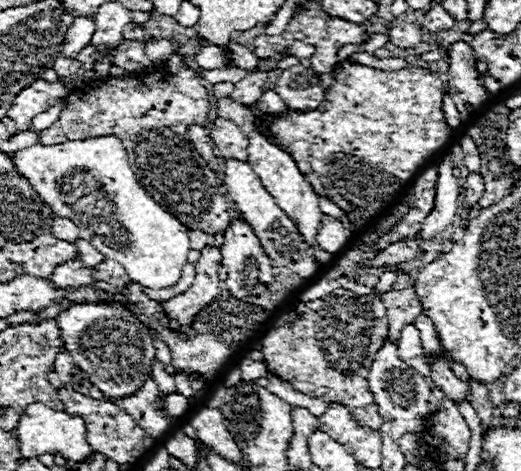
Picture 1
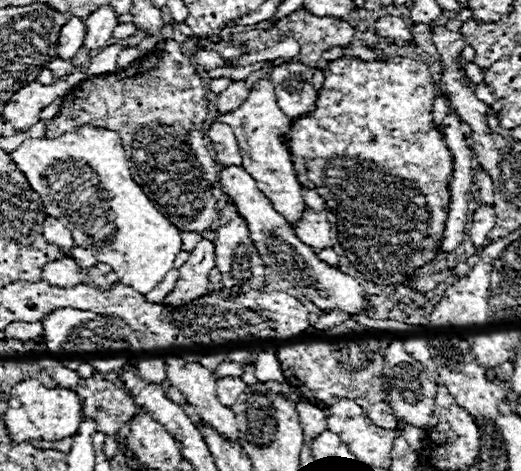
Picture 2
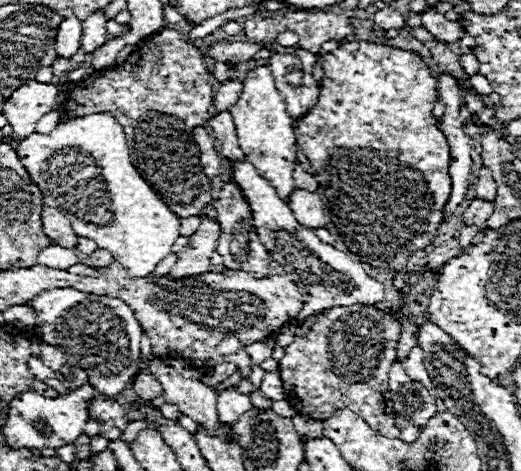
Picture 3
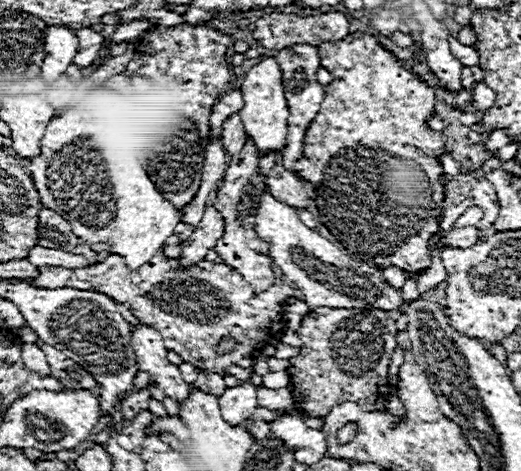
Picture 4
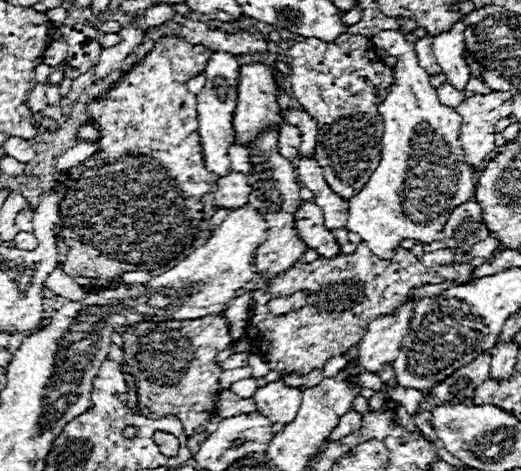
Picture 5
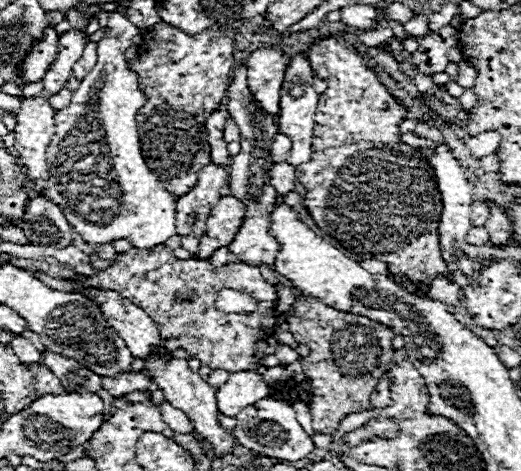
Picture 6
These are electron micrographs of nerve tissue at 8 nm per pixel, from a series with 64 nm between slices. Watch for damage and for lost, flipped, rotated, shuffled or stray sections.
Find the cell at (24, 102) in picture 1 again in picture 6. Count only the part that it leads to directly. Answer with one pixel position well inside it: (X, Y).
(35, 129)

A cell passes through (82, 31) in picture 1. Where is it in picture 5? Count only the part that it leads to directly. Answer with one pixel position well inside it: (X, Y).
(447, 47)

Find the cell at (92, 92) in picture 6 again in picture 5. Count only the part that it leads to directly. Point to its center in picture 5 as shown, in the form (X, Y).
(416, 131)

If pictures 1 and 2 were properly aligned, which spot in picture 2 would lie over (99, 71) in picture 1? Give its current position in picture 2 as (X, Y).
(94, 70)

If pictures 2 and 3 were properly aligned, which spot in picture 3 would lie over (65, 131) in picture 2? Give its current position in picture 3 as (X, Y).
(65, 127)

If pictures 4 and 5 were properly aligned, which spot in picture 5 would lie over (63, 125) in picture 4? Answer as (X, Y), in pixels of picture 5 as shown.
(445, 122)

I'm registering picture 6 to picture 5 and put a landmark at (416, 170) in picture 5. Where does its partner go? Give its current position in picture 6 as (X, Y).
(98, 168)

